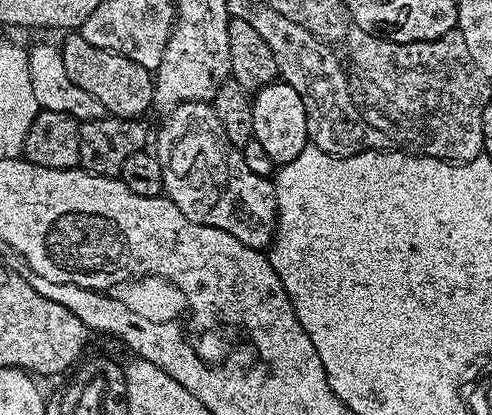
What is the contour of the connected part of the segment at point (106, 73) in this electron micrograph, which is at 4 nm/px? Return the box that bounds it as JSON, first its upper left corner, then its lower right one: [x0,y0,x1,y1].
[61,33,155,119]

